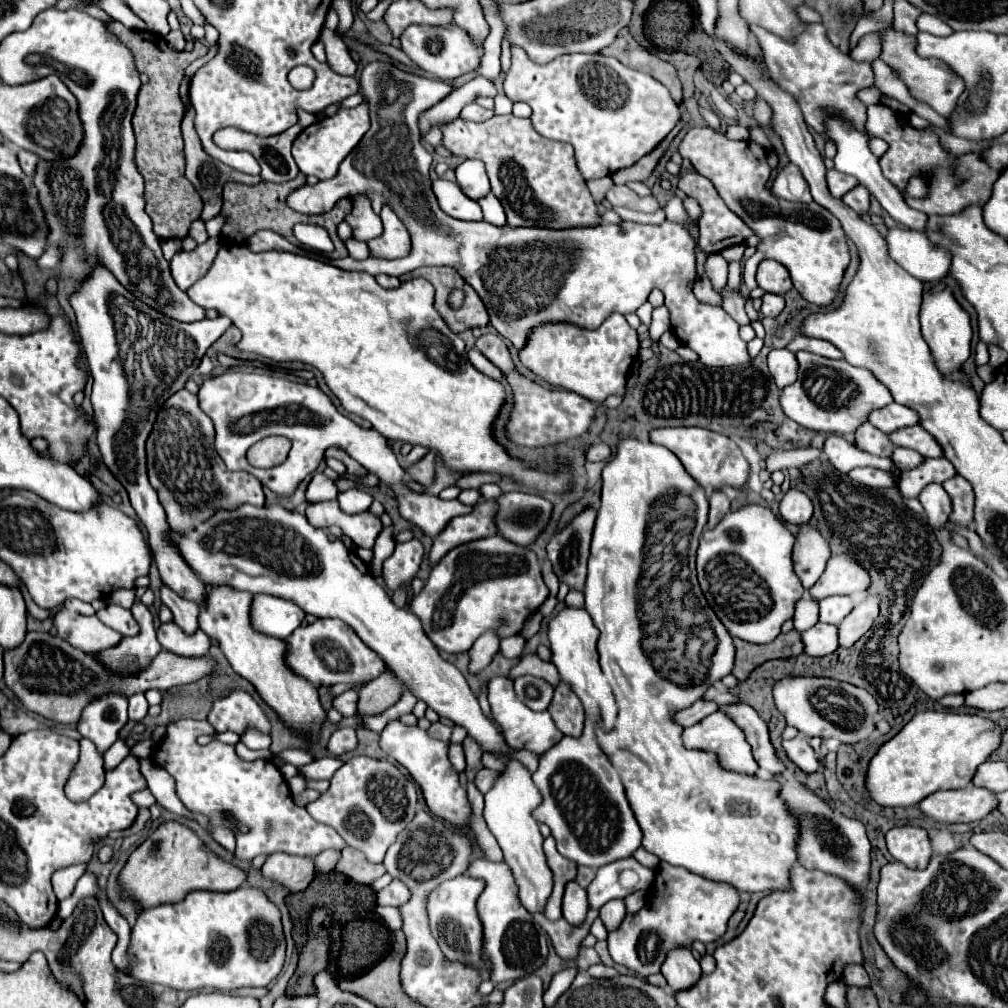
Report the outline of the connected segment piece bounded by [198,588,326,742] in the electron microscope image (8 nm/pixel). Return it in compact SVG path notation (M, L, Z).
M212 588L206 598L206 608L200 612L198 622L212 640L218 642L222 654L230 662L232 670L246 678L260 698L278 714L278 718L292 730L296 736L316 742L326 720L326 712L320 706L318 692L300 676L292 674L284 664L286 642L276 638L266 638L252 630L250 626L250 600L252 594L238 592L232 588Z

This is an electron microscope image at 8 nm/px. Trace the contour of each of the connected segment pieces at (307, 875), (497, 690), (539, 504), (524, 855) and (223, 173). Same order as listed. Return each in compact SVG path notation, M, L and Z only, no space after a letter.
M280 852L268 856L268 860L262 866L262 876L282 884L290 892L302 892L314 878L314 862Z
M496 676L496 678L490 680L490 684L488 684L488 702L490 702L490 708L492 708L492 716L494 716L496 724L502 728L504 738L506 738L506 742L512 750L530 750L530 752L540 756L564 738L564 734L556 728L556 724L554 724L552 716L548 714L548 710L534 712L534 710L526 708L516 698L512 680L508 676Z
M506 492L496 498L496 530L508 542L528 548L544 532L552 516L552 504L538 494Z
M504 760L502 774L496 778L492 790L484 794L484 820L504 852L504 862L510 866L514 874L520 892L520 902L528 908L528 912L542 912L542 904L546 904L546 898L550 896L552 872L542 852L544 838L538 830L538 822L532 816L538 804L542 804L542 794L534 786L530 776L530 770L518 760Z
M190 108L188 114L186 114L184 120L182 120L182 136L184 136L184 152L186 152L186 178L194 184L196 192L200 194L200 198L202 198L202 202L204 202L204 210L202 210L200 220L206 222L208 218L212 218L212 216L218 214L218 208L222 206L222 186L224 186L228 180L238 180L238 182L244 182L244 184L258 184L262 178L260 178L260 176L242 174L242 172L230 168L230 166L226 166L226 164L222 164L222 162L218 162L218 160L214 160L214 158L210 158L210 156L206 156L206 152L204 152L202 146L200 146L198 134L194 132L194 124L192 124L192 118L194 118L194 116L192 116L192 114L194 114L194 110Z

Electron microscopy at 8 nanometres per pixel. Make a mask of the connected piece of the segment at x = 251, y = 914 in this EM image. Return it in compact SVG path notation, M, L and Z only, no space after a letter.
M240 886L232 892L192 892L178 904L160 904L148 910L142 910L134 928L132 928L132 946L134 968L132 976L162 984L174 990L200 990L216 988L222 992L232 992L244 986L264 988L268 986L284 964L284 934L280 924L278 908L266 898L262 890Z

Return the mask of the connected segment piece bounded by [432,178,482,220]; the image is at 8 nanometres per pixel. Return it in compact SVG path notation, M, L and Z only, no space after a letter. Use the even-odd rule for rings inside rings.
M438 178L434 184L434 194L438 198L438 204L440 208L452 216L452 218L458 218L458 220L482 220L482 210L478 206L478 202L470 200L460 188L456 182L450 182L450 180L444 180L444 178Z

